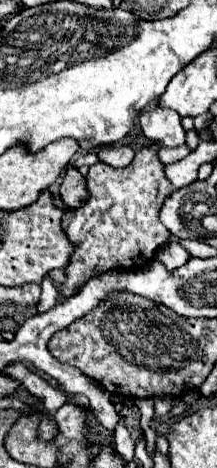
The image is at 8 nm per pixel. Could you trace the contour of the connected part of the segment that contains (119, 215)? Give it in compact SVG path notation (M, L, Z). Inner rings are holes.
M158 145L144 147L136 153L134 161L122 169L98 163L90 167L86 177L90 199L80 207L64 215L62 225L70 241L76 243L76 251L66 267L66 283L62 295L72 295L78 285L96 271L132 269L152 261L154 253L168 243L170 231L160 223L158 211L164 199L176 189L164 175L164 165L158 159Z

